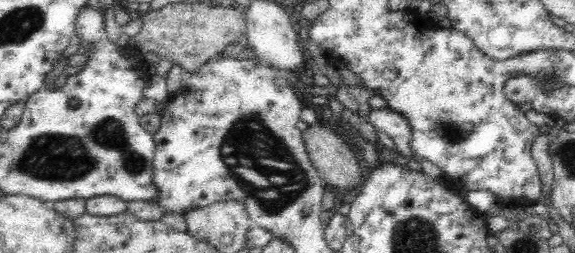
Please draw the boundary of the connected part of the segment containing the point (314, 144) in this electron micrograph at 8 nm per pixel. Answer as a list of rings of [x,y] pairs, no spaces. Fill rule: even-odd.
[[[319,123],[309,125],[302,133],[305,149],[321,181],[343,192],[363,183],[363,172],[354,148],[341,136]]]

